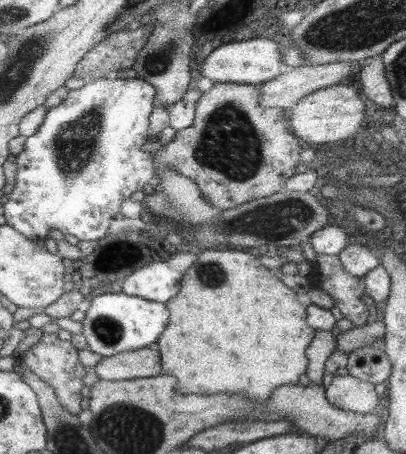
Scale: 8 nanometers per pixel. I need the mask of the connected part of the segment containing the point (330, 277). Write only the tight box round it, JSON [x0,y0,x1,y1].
[310,254,373,327]

